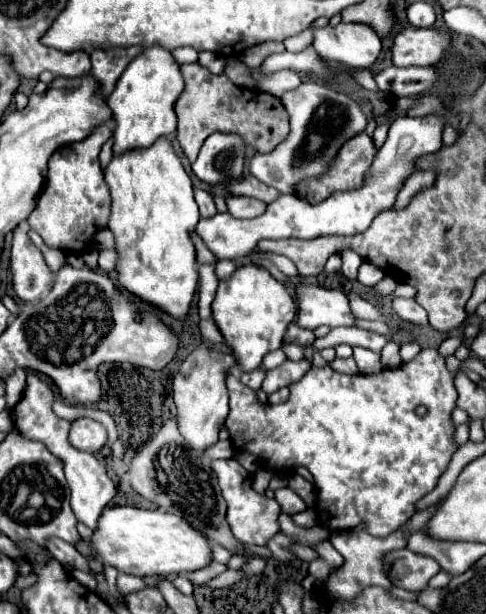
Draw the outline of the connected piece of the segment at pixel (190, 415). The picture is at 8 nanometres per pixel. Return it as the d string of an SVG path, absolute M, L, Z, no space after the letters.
M205 344L195 348L179 366L173 378L173 400L177 406L177 426L191 450L203 454L219 440L219 430L225 424L229 406L225 392L225 366L235 366L233 356L223 356Z

